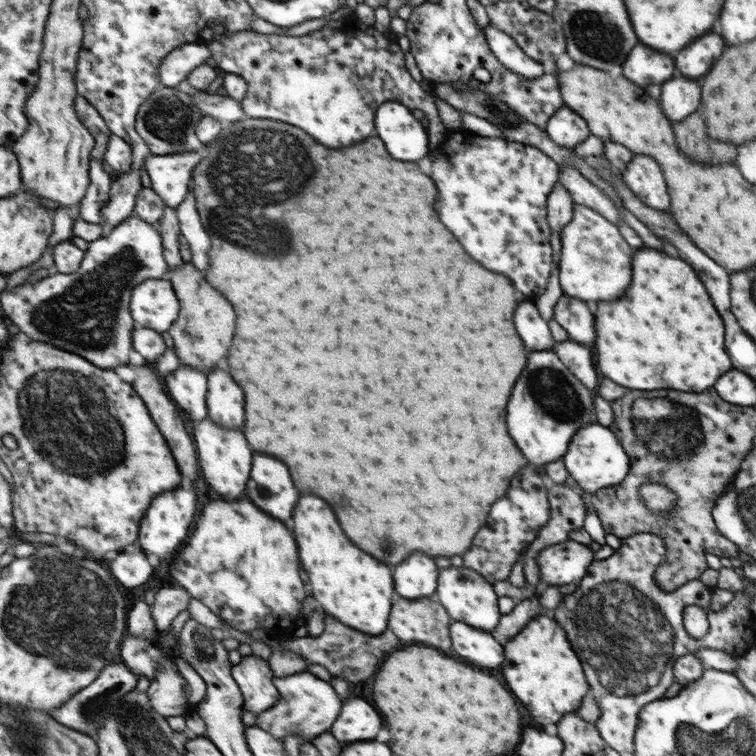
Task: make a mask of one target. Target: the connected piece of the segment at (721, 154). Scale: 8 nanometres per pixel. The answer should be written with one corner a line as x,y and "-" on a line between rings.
694,112
688,119
673,125
677,137
677,145
690,159
699,163
720,164
736,158
736,146
718,142
708,136
702,114

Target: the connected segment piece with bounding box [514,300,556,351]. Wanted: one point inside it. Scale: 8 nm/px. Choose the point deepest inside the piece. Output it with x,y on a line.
535,330

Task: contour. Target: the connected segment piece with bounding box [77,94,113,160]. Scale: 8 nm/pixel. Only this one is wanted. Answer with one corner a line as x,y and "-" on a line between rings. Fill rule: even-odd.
78,95
77,109
81,119
85,121
86,126
94,133
97,138
97,147
94,149
94,159
102,160
108,152
110,141
113,135
113,129
105,121
105,117
85,96

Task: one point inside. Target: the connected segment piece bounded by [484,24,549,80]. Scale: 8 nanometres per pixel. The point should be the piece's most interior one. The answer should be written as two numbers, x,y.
504,47

